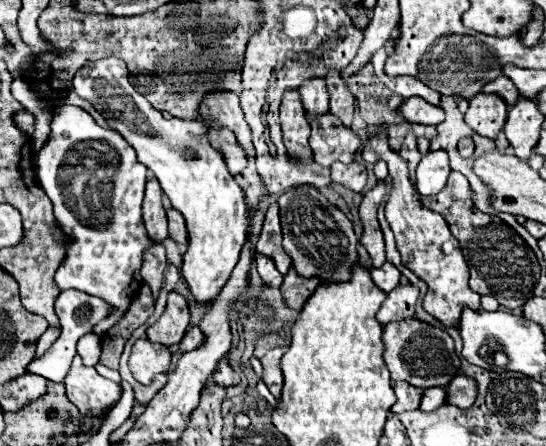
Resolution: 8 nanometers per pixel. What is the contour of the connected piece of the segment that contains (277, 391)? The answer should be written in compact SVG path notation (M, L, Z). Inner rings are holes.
M273 348L269 350L263 358L263 382L267 384L267 388L271 390L271 394L279 400L281 398L281 390L283 390L283 372L281 372L281 356L283 356L283 348Z

